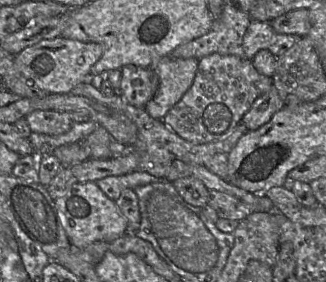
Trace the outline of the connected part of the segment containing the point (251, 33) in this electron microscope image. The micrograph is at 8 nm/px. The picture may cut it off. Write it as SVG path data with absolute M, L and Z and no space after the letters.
M251 21L243 37L243 51L249 60L262 50L269 50L278 57L291 48L301 37L294 34L279 34L270 22Z

